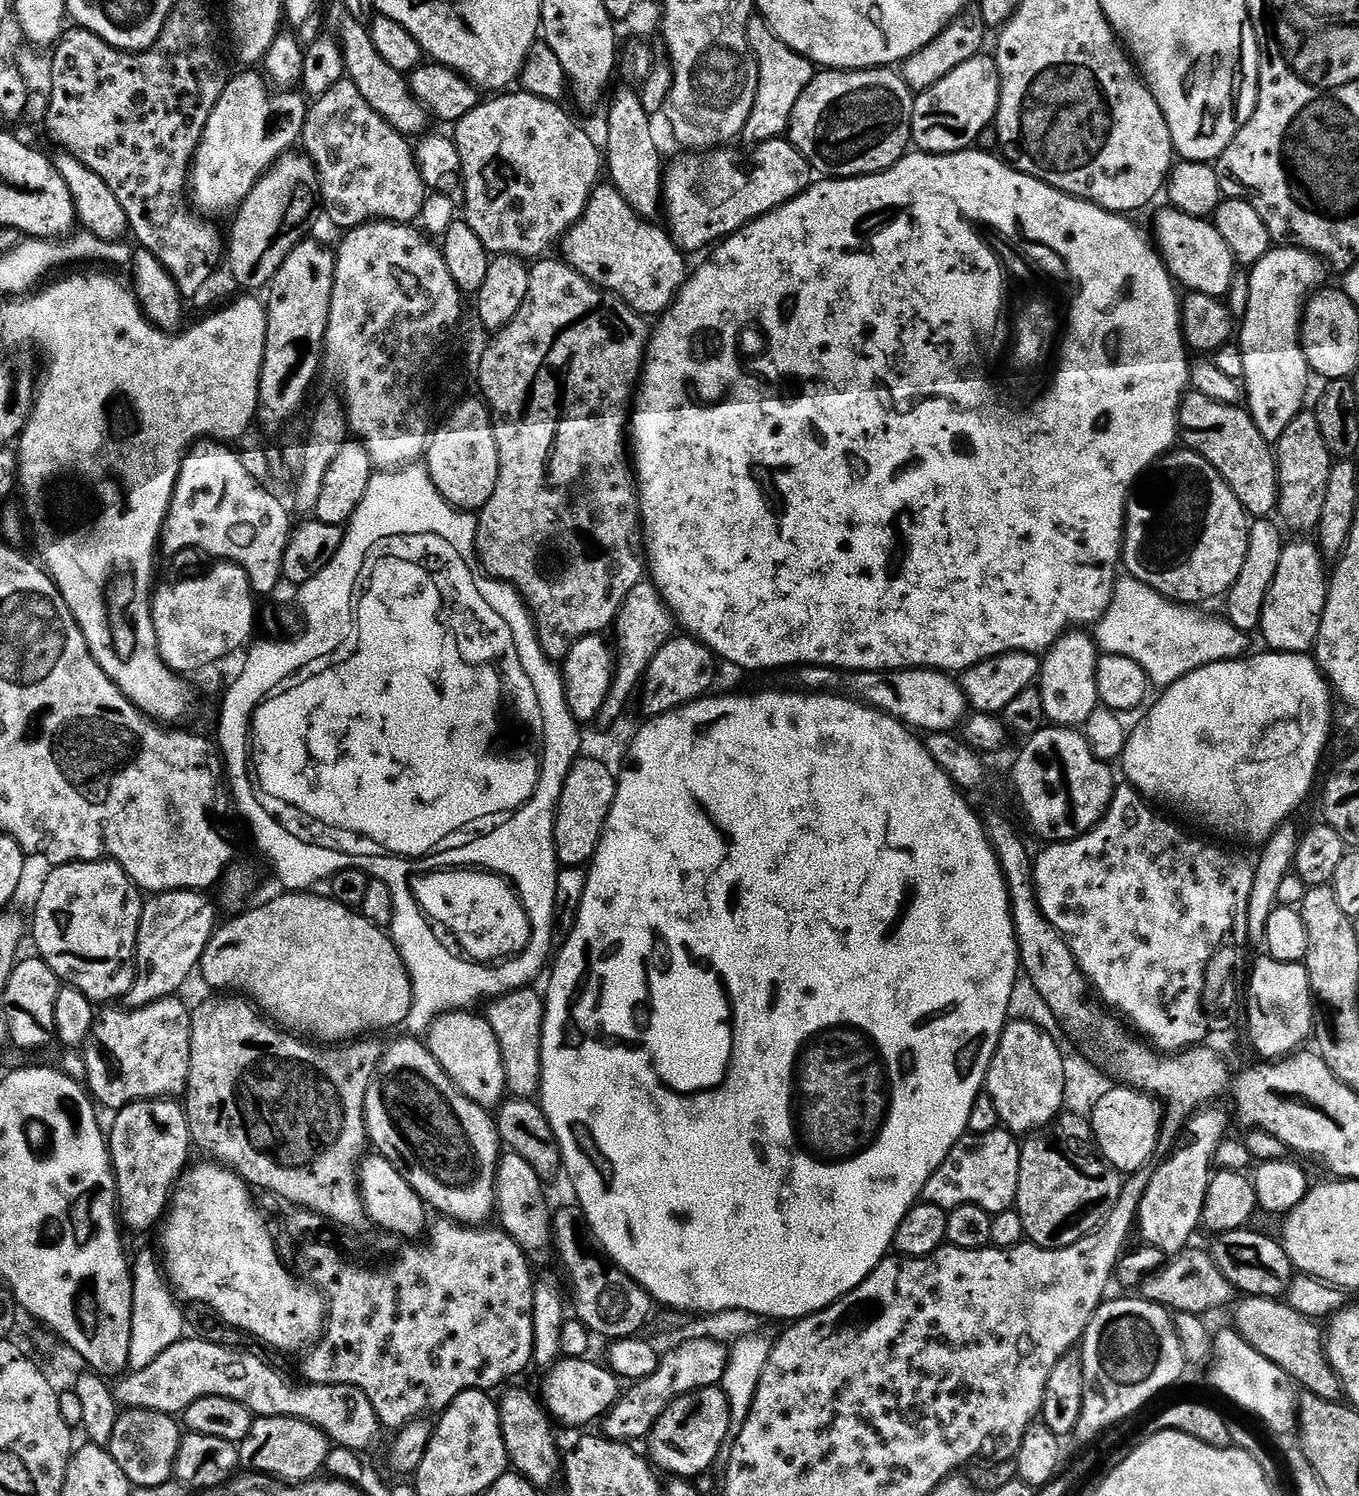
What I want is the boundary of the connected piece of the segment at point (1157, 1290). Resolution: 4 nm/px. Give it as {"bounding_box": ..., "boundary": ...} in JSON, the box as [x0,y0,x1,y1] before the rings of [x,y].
{"bounding_box":[1141,1248,1234,1315],"boundary":[[[1187,1248],[1179,1253],[1168,1266],[1163,1265],[1155,1271],[1142,1288],[1141,1295],[1170,1310],[1205,1315],[1206,1311],[1228,1303],[1234,1293],[1234,1287],[1221,1274],[1215,1262],[1205,1250]]]}

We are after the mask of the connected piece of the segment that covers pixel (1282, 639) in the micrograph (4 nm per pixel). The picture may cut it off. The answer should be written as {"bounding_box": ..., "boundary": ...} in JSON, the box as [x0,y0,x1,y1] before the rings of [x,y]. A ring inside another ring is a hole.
{"bounding_box":[1260,541,1330,653],"boundary":[[[1312,541],[1287,543],[1282,550],[1275,578],[1266,594],[1262,610],[1260,633],[1269,640],[1273,649],[1282,652],[1304,653],[1298,644],[1306,644],[1306,652],[1315,647],[1321,630],[1325,604],[1330,586],[1325,572],[1325,561],[1320,548]]]}

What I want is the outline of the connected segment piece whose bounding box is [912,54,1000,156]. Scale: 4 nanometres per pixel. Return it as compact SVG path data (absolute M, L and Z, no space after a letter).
M980 54L969 60L957 63L937 84L930 86L923 98L916 98L912 104L912 120L920 128L928 128L932 124L931 116L936 108L928 100L944 100L944 128L948 133L945 136L936 136L931 140L928 136L920 136L916 140L915 147L922 152L931 152L934 156L945 156L954 150L968 150L984 131L989 131L990 125L996 119L996 111L1000 104L994 102L994 90L1000 90L999 74L992 74L988 68L984 68L986 62L980 62Z

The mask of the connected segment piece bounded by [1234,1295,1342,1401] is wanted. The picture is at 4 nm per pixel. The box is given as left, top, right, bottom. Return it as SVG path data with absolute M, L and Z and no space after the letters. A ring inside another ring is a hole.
M1245 1295L1236 1308L1235 1331L1272 1363L1289 1375L1304 1392L1312 1392L1323 1400L1339 1401L1342 1396L1340 1378L1330 1366L1322 1332L1311 1319L1289 1307L1283 1299Z

